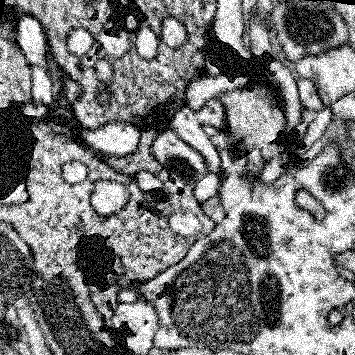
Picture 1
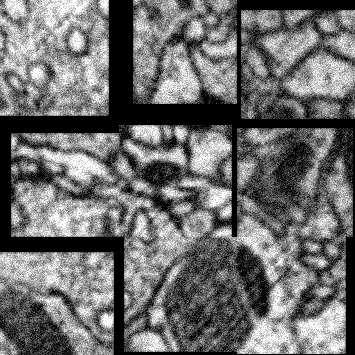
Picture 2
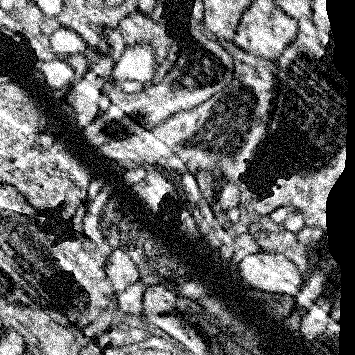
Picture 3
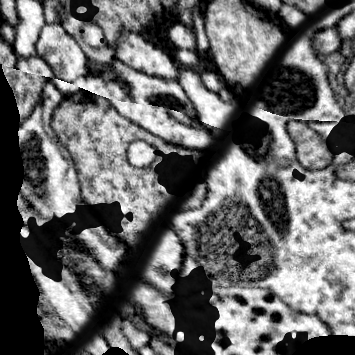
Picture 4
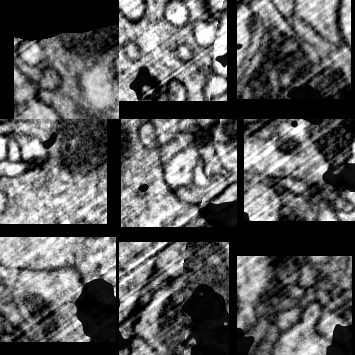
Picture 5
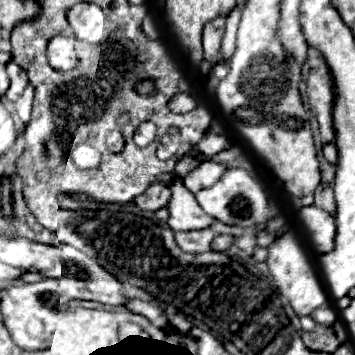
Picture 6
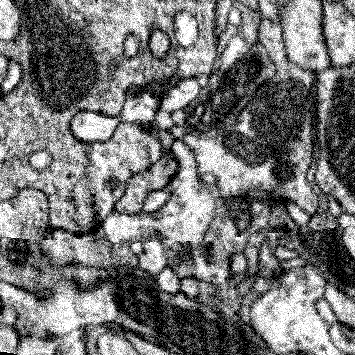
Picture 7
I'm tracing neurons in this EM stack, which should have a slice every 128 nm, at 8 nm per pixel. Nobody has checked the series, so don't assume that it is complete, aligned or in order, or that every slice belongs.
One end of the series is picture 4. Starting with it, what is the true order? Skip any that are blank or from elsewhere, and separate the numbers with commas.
4, 1, 2, 3, 5, 7, 6

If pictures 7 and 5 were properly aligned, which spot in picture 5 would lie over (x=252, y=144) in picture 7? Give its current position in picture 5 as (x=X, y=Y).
(x=303, y=139)

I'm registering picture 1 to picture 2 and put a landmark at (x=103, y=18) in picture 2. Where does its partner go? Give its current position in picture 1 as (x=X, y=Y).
(x=178, y=25)

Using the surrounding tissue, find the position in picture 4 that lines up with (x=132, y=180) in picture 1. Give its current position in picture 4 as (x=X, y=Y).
(x=184, y=145)

